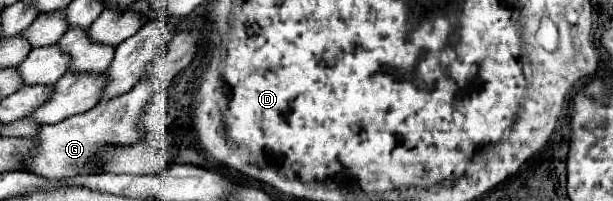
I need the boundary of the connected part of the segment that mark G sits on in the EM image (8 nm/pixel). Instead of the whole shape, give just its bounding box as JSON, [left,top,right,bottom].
[26,78,154,178]

